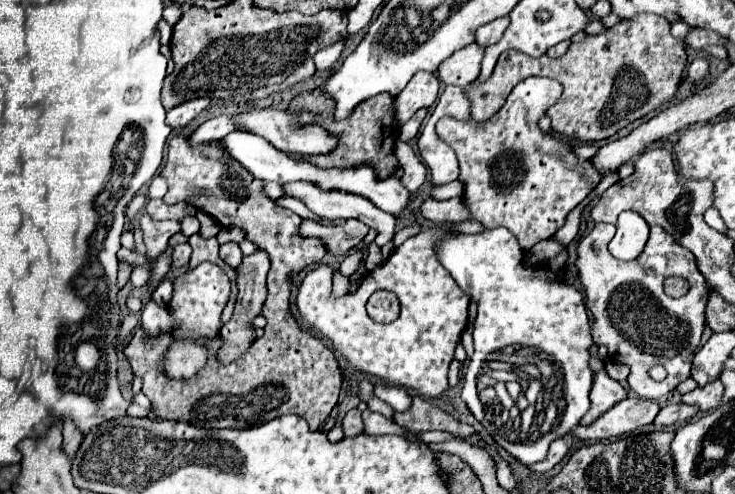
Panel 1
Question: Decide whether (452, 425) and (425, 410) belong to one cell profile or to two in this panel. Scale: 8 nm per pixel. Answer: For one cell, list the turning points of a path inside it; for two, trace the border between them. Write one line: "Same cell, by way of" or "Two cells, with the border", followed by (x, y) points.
Same cell, by way of (439, 416)

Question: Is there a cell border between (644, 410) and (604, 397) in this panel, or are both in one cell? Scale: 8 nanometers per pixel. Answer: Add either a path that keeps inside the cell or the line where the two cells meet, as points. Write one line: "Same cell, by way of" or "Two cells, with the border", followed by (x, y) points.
Two cells, with the border (580, 424), (584, 426), (593, 424), (594, 420), (600, 419), (601, 415), (616, 407), (617, 403), (626, 399), (629, 395)

